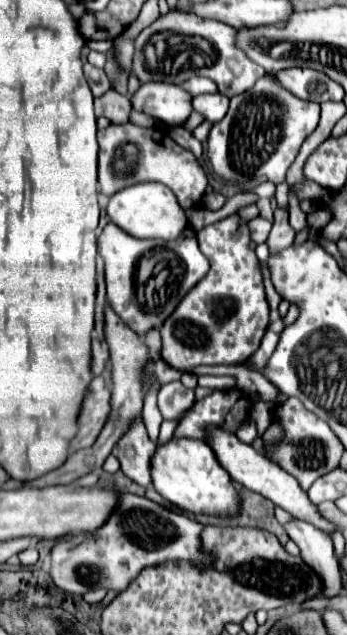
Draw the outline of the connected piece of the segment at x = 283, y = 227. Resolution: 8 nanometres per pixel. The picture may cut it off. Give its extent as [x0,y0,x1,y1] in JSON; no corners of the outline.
[267,209,295,257]

